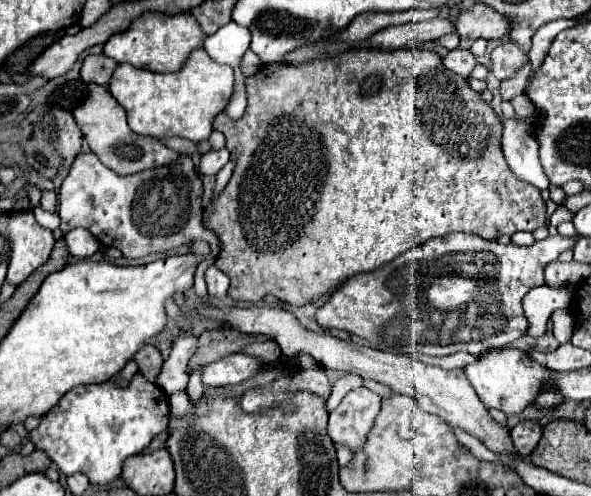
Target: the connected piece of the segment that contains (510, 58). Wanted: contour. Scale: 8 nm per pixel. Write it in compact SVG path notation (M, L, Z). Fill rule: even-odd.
M504 41L496 45L490 53L490 59L492 59L492 73L500 81L512 77L520 67L528 63L528 55L522 51L522 45L514 41Z

